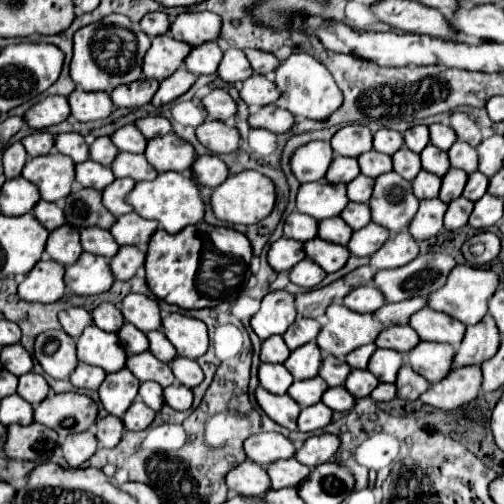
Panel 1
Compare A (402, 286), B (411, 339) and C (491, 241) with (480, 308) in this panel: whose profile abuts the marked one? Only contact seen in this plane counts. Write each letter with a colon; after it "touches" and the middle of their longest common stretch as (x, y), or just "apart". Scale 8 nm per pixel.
A: touches (445, 282)
B: apart
C: touches (476, 264)

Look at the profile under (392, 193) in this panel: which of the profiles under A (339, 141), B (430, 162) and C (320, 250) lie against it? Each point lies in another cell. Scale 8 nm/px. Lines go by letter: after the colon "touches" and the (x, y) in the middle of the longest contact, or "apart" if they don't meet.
A: apart
B: apart
C: apart

